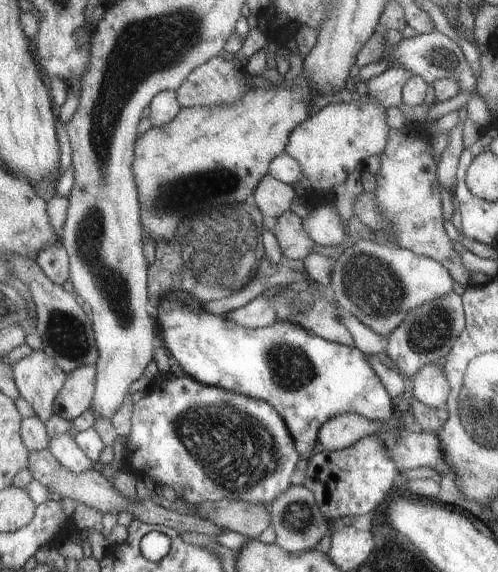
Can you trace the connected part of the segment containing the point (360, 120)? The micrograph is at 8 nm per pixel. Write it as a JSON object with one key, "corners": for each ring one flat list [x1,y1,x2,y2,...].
{"corners":[[366,98,347,103,327,103,291,131,284,153,299,163,302,177,323,197,323,201,332,201,328,196,334,195,334,185,342,183,348,173,363,169,365,157,383,152,390,134,385,112,383,105]]}

